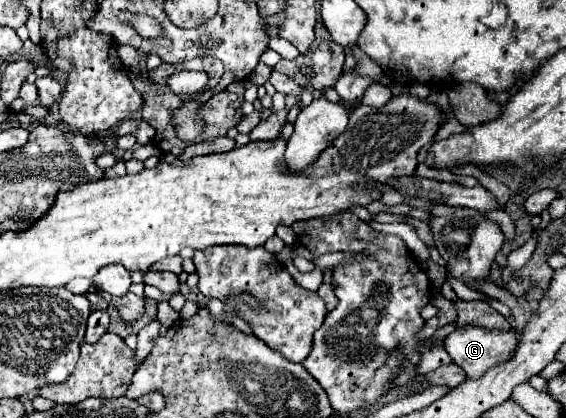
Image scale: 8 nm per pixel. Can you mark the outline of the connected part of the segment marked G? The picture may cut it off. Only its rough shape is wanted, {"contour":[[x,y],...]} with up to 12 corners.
{"contour":[[465,327],[445,351],[471,377],[515,355],[513,331]]}

